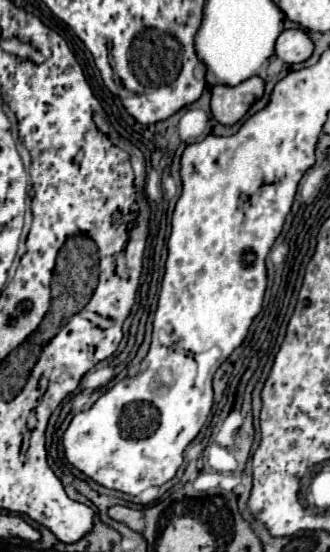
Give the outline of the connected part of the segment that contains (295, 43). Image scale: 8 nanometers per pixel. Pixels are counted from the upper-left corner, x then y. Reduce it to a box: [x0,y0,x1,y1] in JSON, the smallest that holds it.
[276,28,312,64]

